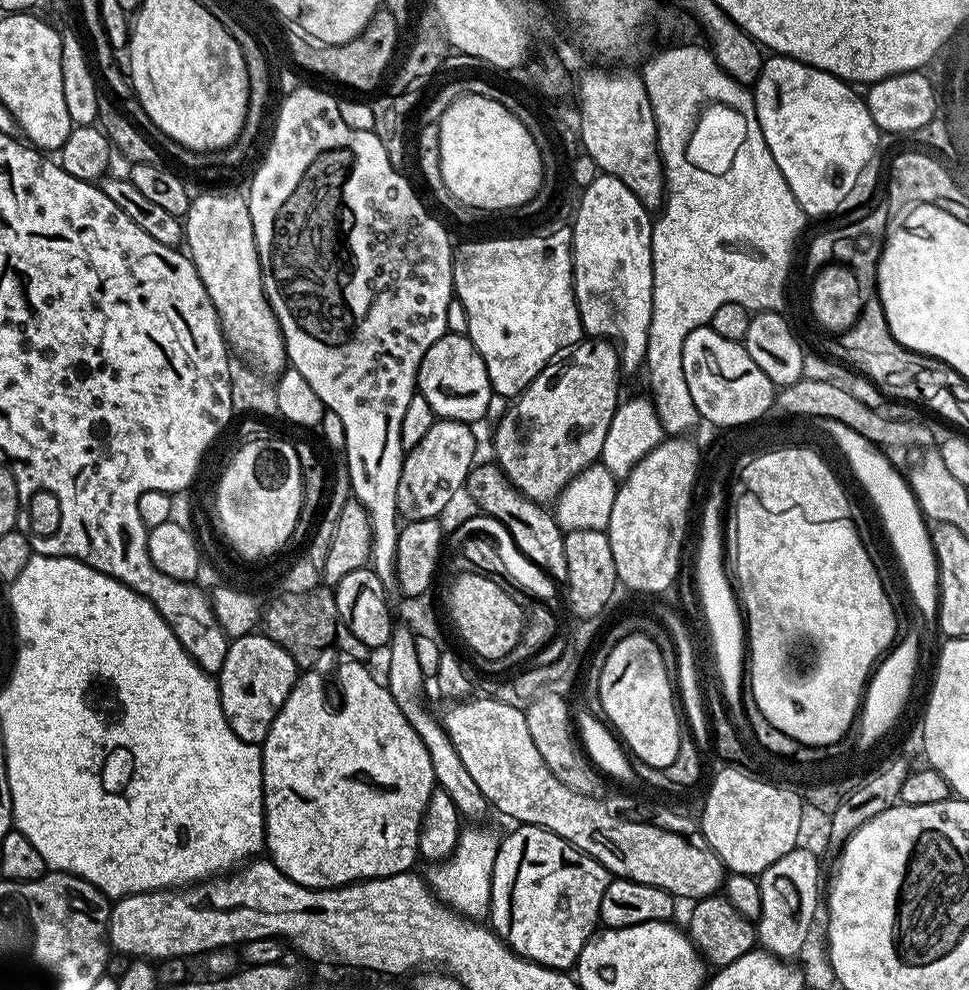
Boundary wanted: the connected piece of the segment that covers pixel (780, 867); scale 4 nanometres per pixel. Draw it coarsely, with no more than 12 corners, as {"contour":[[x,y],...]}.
{"contour":[[792,848],[760,873],[763,951],[804,948],[822,892],[816,856]]}

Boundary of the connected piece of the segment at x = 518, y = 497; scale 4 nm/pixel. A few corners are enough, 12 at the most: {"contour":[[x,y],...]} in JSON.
{"contour":[[477,463],[466,492],[518,550],[567,581],[564,532],[545,505]]}

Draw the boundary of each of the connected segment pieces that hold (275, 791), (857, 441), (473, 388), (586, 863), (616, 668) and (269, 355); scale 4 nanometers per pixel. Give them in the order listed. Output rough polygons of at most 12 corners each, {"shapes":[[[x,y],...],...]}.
{"shapes":[[[356,660],[301,671],[260,749],[264,846],[341,888],[413,871],[438,788]],[[828,424],[880,515],[917,610],[935,617],[940,572],[905,473],[850,426]],[[466,334],[438,338],[416,375],[439,419],[471,425],[494,395]],[[533,824],[494,858],[490,927],[572,970],[606,866]],[[652,637],[618,641],[602,710],[645,769],[678,758],[682,716]],[[193,195],[187,255],[249,368],[288,364],[247,199]]]}

